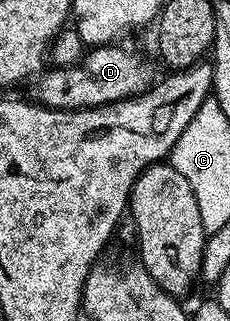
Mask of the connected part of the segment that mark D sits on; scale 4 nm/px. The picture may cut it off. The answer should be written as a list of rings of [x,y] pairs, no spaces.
[[[97,46],[73,67],[50,67],[36,77],[36,103],[60,112],[70,112],[80,108],[98,108],[104,104],[114,104],[117,100],[140,96],[154,83],[153,64],[147,57],[121,47],[125,46]]]

